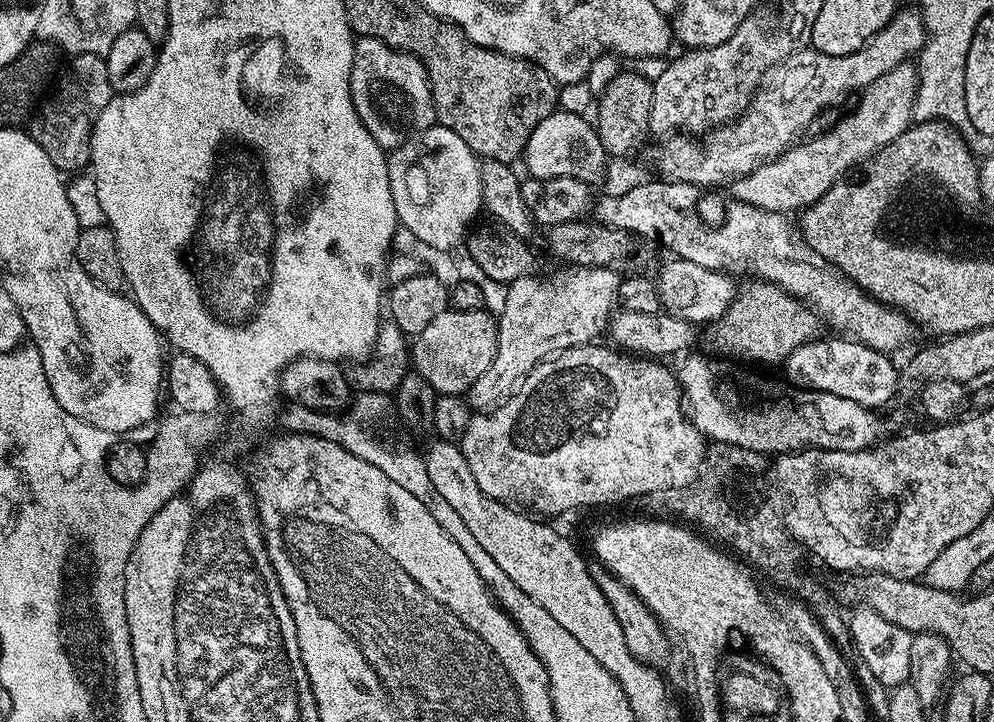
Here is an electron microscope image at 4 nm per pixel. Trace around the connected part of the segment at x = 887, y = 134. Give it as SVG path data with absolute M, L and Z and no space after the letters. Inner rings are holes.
M905 62L894 66L882 78L878 78L869 88L863 89L859 93L860 101L856 104L856 109L849 116L844 116L829 132L824 132L821 136L816 136L813 140L805 139L797 142L792 147L786 149L781 156L775 160L765 160L763 164L752 172L747 172L731 181L730 188L737 201L741 204L756 206L767 212L783 212L792 214L792 211L809 208L814 201L822 198L826 190L830 190L833 184L837 183L848 172L848 168L863 165L865 161L874 155L882 146L894 142L913 123L912 107L916 101L916 86L918 83L918 68L915 63Z

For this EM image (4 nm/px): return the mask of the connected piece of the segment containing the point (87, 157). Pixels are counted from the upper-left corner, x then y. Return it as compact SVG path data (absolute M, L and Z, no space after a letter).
M77 52L69 60L72 61L69 62L68 69L64 68L59 73L46 102L39 105L30 121L30 135L34 142L46 150L50 162L54 162L54 166L64 174L89 167L92 158L92 127L98 114L102 114L114 95L110 86L110 74L106 74L104 57Z

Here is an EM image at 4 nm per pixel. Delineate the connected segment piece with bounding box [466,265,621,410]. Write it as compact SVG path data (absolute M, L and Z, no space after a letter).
M560 266L557 272L549 274L545 280L539 280L536 274L518 278L513 284L507 285L506 306L498 313L496 326L496 353L492 365L468 387L466 399L473 409L491 410L497 404L504 403L512 395L514 389L524 377L534 370L536 365L555 356L557 352L593 343L600 331L607 329L610 317L620 299L620 281L615 268L578 266Z

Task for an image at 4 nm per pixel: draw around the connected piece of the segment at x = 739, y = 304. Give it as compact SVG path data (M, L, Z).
M752 278L748 285L741 287L732 299L732 305L723 314L707 325L702 332L702 340L708 343L707 351L720 358L731 358L733 361L745 360L748 364L778 364L783 365L792 351L800 346L810 343L821 335L821 321L815 312L778 285L768 280Z

